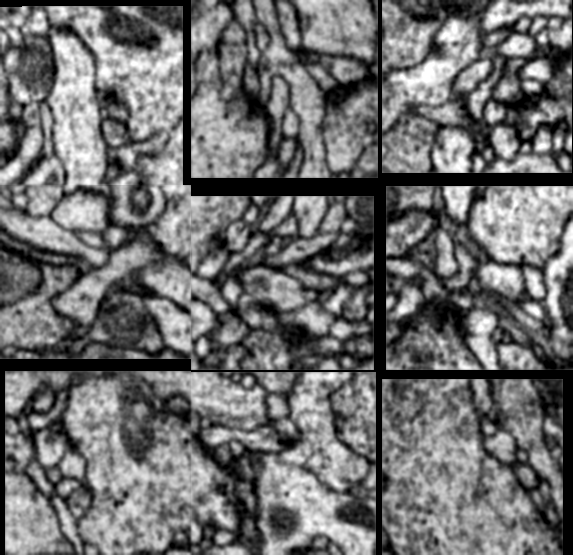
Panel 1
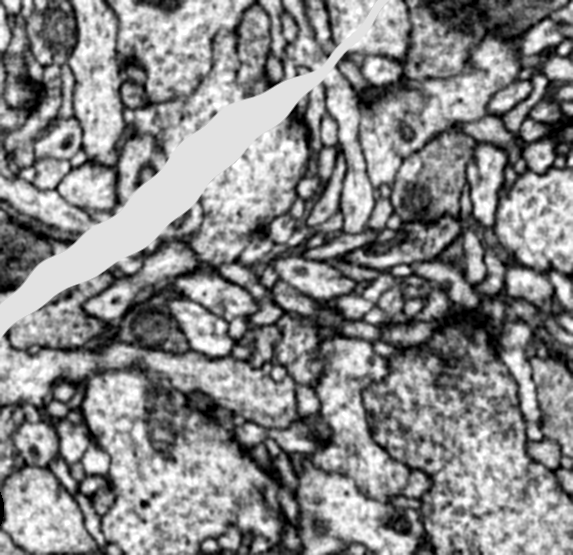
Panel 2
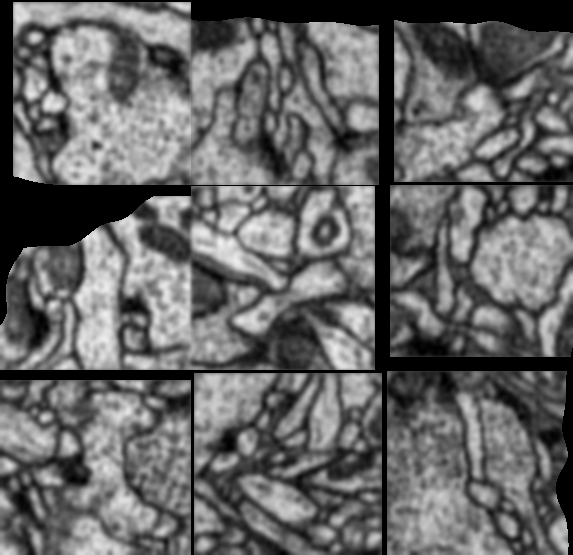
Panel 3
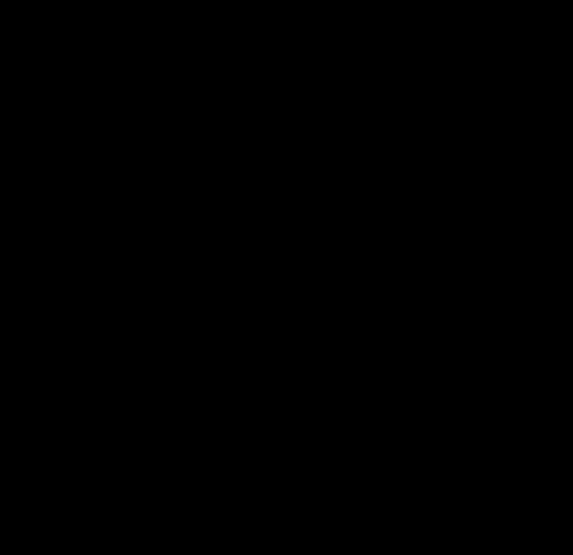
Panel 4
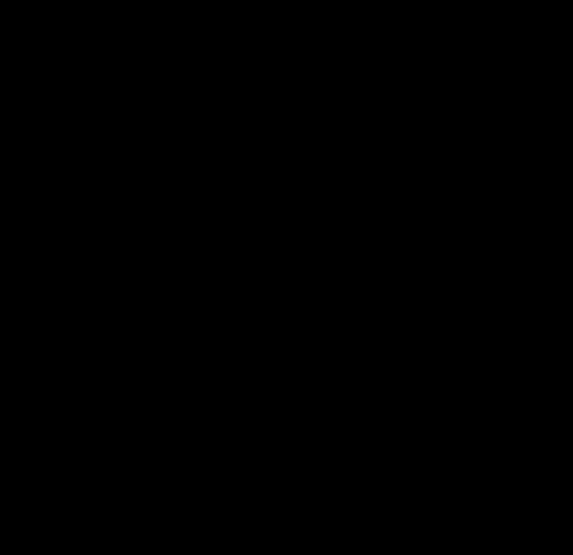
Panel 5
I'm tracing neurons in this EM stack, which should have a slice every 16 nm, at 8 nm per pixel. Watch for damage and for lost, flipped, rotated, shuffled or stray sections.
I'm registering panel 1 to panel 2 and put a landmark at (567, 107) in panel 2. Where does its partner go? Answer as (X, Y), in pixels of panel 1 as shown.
(528, 87)

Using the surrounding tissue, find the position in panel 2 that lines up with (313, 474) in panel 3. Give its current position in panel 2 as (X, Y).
(349, 254)

